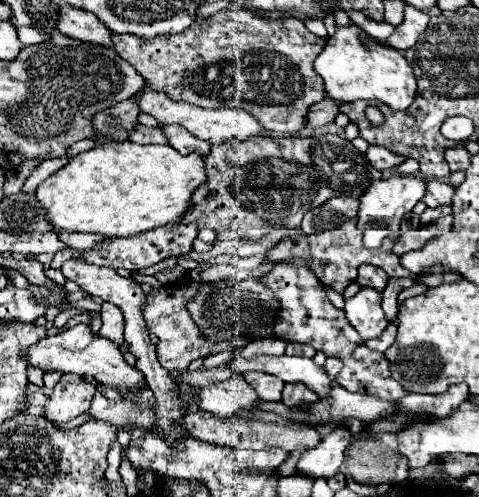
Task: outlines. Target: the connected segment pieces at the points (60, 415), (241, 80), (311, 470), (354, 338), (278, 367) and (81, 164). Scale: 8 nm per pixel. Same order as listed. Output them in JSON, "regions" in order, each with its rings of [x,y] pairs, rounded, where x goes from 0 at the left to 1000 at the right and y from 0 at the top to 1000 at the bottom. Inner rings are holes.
{"regions":[[[[129,753],[129,761],[117,773],[113,793],[92,813],[92,837],[104,849],[142,849],[159,841],[163,833],[180,829],[196,801],[196,781],[175,769],[171,757],[142,761]]],[[[472,16],[430,44],[405,44],[376,68],[326,72],[317,80],[288,72],[234,68],[242,105],[271,125],[301,161],[330,185],[347,185],[359,201],[380,201],[422,217],[505,217],[522,225],[559,266],[618,270],[630,262],[630,237],[639,221],[676,197],[672,161],[651,137],[656,117],[672,105],[676,85],[656,72],[630,40],[597,36],[589,44],[555,40],[539,28],[514,24],[509,16]]],[[[697,861],[681,873],[660,901],[630,909],[622,930],[622,950],[651,962],[689,962],[706,950],[714,934],[714,913],[731,893],[731,869],[722,861]]],[[[610,519],[597,527],[576,527],[572,539],[555,555],[547,555],[547,567],[555,567],[589,608],[580,652],[568,656],[572,676],[597,680],[601,688],[647,692],[651,700],[672,704],[685,716],[706,716],[718,728],[718,740],[701,757],[701,769],[731,789],[781,793],[797,805],[835,805],[848,797],[835,773],[814,757],[810,720],[793,708],[764,700],[760,684],[731,656],[718,628],[689,612],[681,584],[672,579],[668,563],[660,559],[651,535],[639,523]]],[[[543,716],[530,724],[489,720],[480,740],[489,740],[501,757],[522,744],[564,748],[593,769],[635,769],[639,781],[660,789],[668,801],[681,801],[693,785],[693,761],[681,753],[672,736],[660,736],[647,720],[605,720],[605,716]]],[[[255,286],[196,294],[192,302],[146,318],[134,338],[125,338],[75,378],[75,398],[96,423],[96,443],[117,463],[213,471],[225,479],[280,475],[322,463],[330,455],[372,447],[397,419],[401,386],[426,362],[426,322],[418,314],[380,314],[355,294],[296,294],[280,286]]]]}

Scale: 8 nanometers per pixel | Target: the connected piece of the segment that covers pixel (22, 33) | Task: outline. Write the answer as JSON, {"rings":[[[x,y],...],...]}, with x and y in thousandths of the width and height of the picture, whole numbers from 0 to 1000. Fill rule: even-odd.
{"rings":[[[63,52],[38,56],[38,80],[42,80],[50,93],[84,89],[84,85],[96,85],[100,76],[104,76],[104,72],[88,72],[88,64],[79,64],[75,56],[63,56]]]}

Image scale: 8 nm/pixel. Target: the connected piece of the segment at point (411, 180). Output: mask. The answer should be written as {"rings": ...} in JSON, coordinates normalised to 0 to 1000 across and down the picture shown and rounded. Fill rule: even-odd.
{"rings":[[[818,354],[810,362],[781,362],[772,378],[747,398],[752,419],[743,431],[747,463],[756,463],[756,487],[764,499],[789,499],[806,479],[818,479],[835,463],[835,447],[860,427],[868,406],[885,394],[889,366],[873,354]]]}

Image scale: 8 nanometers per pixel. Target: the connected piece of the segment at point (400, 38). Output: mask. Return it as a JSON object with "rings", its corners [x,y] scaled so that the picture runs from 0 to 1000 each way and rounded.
{"rings":[[[843,16],[843,44],[835,52],[827,52],[827,64],[806,80],[814,85],[818,97],[848,105],[852,97],[860,97],[873,85],[873,72],[889,60],[894,52],[894,28],[873,20],[873,16]]]}

